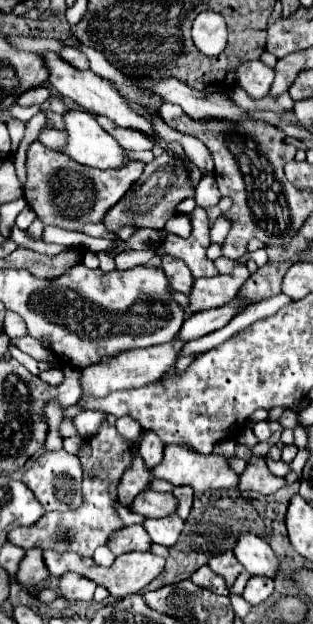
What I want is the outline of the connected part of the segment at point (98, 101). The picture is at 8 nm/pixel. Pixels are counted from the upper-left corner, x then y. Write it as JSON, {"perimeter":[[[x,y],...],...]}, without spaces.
{"perimeter":[[[44,52],[42,54],[42,60],[50,72],[50,78],[48,82],[66,98],[72,98],[76,104],[80,104],[84,110],[92,112],[92,114],[102,114],[102,116],[108,116],[112,118],[118,126],[122,128],[138,128],[142,132],[148,132],[150,136],[154,136],[152,132],[152,126],[150,122],[146,122],[140,114],[132,112],[132,108],[126,104],[126,100],[114,90],[114,86],[110,84],[110,80],[106,78],[100,78],[98,74],[94,74],[92,70],[78,70],[74,66],[70,66],[66,60],[62,60],[56,52]]]}

